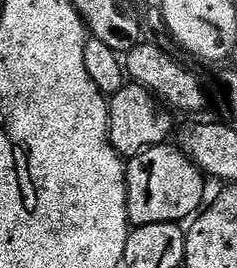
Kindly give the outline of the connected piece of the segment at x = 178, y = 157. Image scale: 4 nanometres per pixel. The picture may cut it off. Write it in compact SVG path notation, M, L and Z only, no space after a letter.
M164 142L130 157L127 170L127 218L135 228L146 224L173 224L194 217L204 207L205 173L182 147Z

